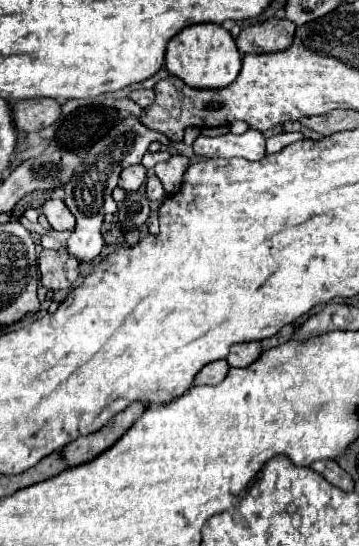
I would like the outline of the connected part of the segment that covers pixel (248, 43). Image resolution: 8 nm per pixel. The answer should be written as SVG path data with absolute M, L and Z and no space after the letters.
M266 19L264 23L248 25L236 37L240 53L274 53L284 51L294 39L296 25L288 19Z

